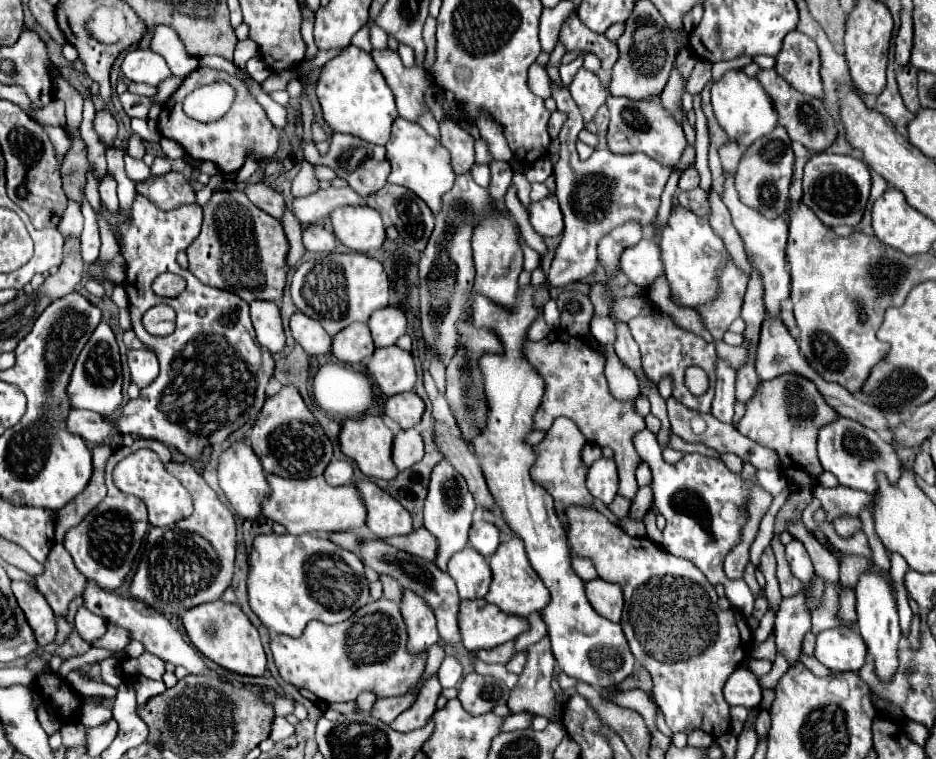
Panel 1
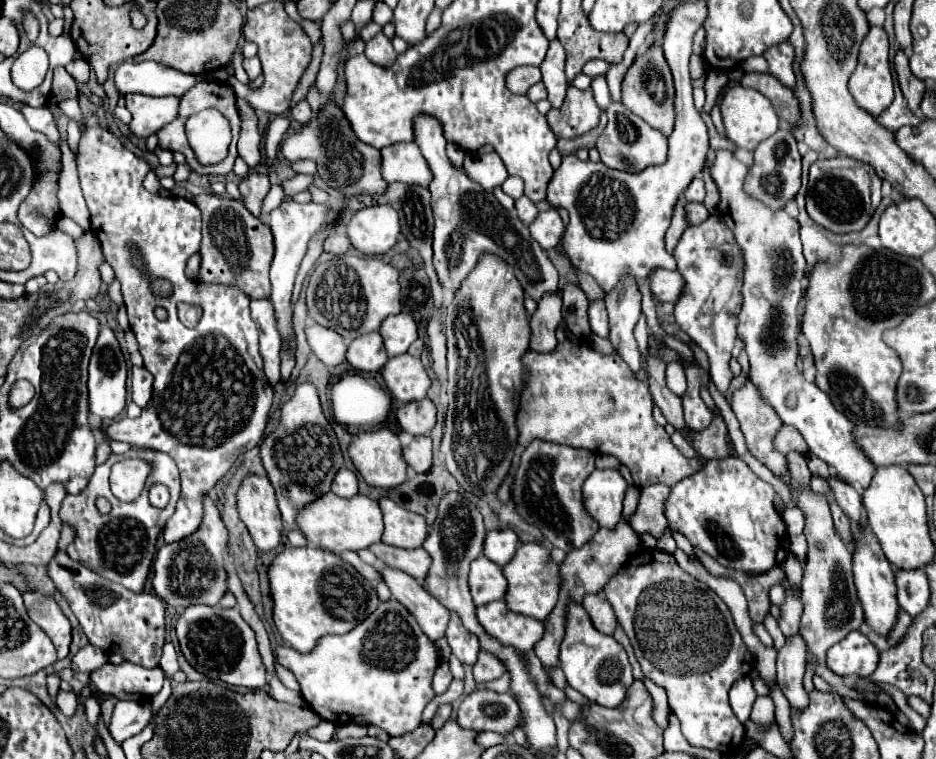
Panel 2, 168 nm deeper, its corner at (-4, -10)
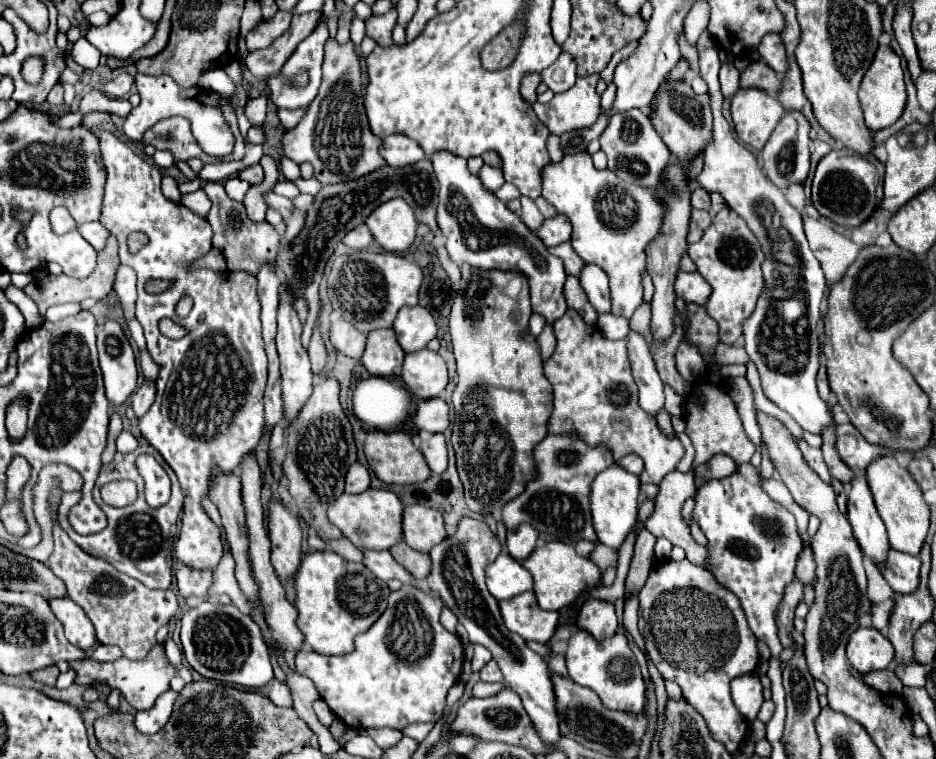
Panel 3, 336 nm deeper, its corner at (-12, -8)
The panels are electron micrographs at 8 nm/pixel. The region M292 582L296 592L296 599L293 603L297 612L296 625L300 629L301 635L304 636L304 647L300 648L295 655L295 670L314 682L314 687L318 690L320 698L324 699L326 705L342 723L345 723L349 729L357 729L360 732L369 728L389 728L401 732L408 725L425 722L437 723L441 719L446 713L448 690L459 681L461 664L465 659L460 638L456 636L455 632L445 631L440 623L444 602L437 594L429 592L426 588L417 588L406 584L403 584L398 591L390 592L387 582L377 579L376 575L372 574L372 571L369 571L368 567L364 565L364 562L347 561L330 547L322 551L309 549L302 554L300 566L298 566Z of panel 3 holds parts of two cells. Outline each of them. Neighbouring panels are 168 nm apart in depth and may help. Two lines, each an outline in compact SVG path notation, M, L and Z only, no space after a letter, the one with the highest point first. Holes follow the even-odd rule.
M330 547L322 551L309 549L302 554L300 566L292 582L296 592L293 603L297 612L296 625L304 636L304 647L327 656L344 655L353 651L354 638L366 632L384 613L391 593L387 582L377 579L364 562L347 561Z
M403 584L401 589L390 593L386 610L379 619L354 638L353 651L327 656L303 647L295 655L295 670L314 682L320 698L349 729L361 732L369 728L389 728L401 732L408 725L437 723L446 713L448 690L459 681L461 664L465 661L460 638L455 632L445 631L440 623L443 606L442 599L428 589Z

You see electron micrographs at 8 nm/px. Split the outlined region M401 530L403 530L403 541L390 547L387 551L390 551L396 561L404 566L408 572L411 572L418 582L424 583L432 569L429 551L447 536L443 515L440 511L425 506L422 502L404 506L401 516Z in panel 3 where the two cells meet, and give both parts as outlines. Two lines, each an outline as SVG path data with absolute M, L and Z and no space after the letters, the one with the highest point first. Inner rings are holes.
M422 502L404 506L401 530L404 543L422 553L429 553L432 547L447 536L442 513Z
M404 540L390 547L390 551L396 561L404 566L418 582L424 583L432 569L432 560L429 553L422 553L408 547Z

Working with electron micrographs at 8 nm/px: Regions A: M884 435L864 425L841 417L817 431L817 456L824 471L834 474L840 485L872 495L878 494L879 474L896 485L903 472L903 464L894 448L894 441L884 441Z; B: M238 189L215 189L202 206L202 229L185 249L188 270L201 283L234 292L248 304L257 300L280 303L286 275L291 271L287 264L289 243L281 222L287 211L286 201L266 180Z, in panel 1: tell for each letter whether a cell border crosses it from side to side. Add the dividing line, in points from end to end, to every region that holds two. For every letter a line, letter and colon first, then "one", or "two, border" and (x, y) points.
A: one
B: two, border (243, 188), (245, 195), (254, 204), (280, 220)

